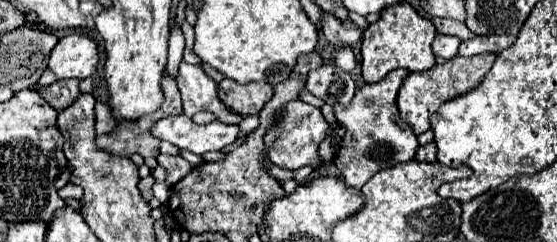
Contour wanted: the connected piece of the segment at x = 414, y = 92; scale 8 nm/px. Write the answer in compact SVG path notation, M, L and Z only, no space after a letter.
M485 53L485 55L475 55L475 57L459 57L455 55L453 59L445 61L443 65L435 65L427 71L421 71L421 73L411 73L401 89L399 89L399 97L397 97L397 107L399 107L399 113L401 117L413 127L413 131L419 135L419 133L425 133L431 129L431 121L429 117L437 111L437 107L445 101L451 101L459 95L465 95L469 93L471 89L475 89L485 73L491 69L491 65L495 63L495 55L493 53Z

